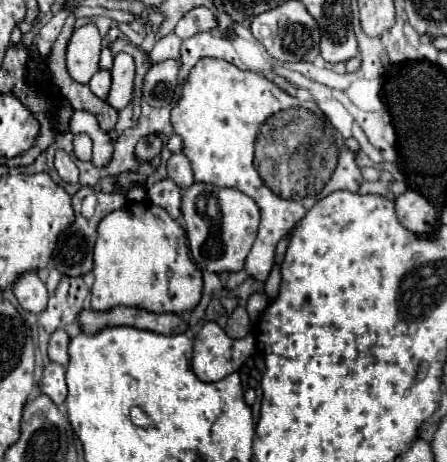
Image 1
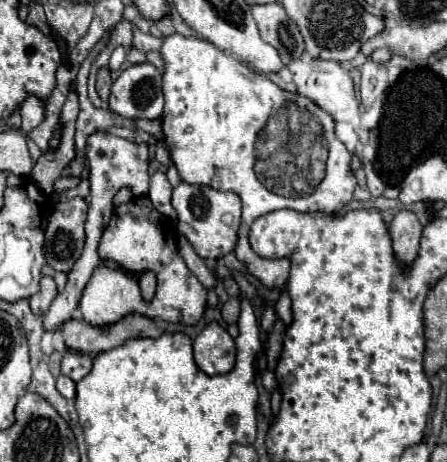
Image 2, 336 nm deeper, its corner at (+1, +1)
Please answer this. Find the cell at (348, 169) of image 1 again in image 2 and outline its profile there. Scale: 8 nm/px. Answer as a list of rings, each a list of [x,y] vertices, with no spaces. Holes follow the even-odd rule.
[[[171,34],[163,38],[161,58],[165,62],[163,72],[163,96],[165,110],[161,116],[163,140],[171,154],[179,176],[187,184],[209,184],[213,174],[221,176],[221,190],[235,192],[243,202],[239,240],[235,246],[235,256],[241,262],[247,262],[253,276],[257,276],[267,288],[283,286],[289,278],[291,262],[287,258],[269,260],[255,254],[249,246],[249,226],[259,218],[273,210],[291,208],[295,212],[327,212],[335,214],[345,208],[353,200],[353,190],[357,186],[355,174],[349,166],[351,152],[345,144],[335,136],[335,124],[331,114],[323,112],[319,106],[309,102],[307,98],[287,92],[273,84],[265,74],[251,70],[239,58],[215,48],[211,42],[201,38],[187,38],[181,34]],[[283,102],[299,102],[299,106],[307,106],[311,114],[317,114],[323,134],[327,134],[327,178],[319,182],[315,194],[307,198],[279,198],[279,194],[271,194],[259,178],[255,178],[255,134],[263,130],[263,122],[283,106]]]

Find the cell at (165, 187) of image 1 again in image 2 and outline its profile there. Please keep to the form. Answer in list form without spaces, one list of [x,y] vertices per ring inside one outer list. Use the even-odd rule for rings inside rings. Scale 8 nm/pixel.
[[[159,170],[151,176],[149,200],[153,202],[153,206],[155,206],[161,214],[169,216],[171,220],[177,218],[177,214],[175,214],[175,210],[173,210],[173,206],[171,206],[171,184],[167,182],[167,176],[165,176],[163,172],[159,172]]]

